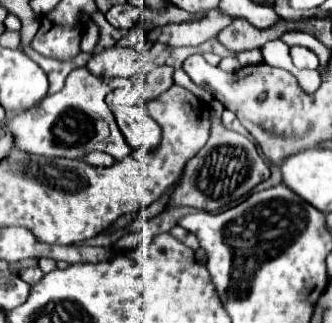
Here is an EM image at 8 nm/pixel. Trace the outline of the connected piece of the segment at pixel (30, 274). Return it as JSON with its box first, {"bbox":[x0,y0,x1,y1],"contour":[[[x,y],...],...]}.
{"bbox":[18,267,42,285],"contour":[[[28,267],[28,269],[22,269],[20,273],[18,273],[18,277],[22,279],[22,281],[26,281],[28,285],[34,285],[34,283],[38,283],[40,279],[42,279],[42,271],[38,269],[38,267]]]}

